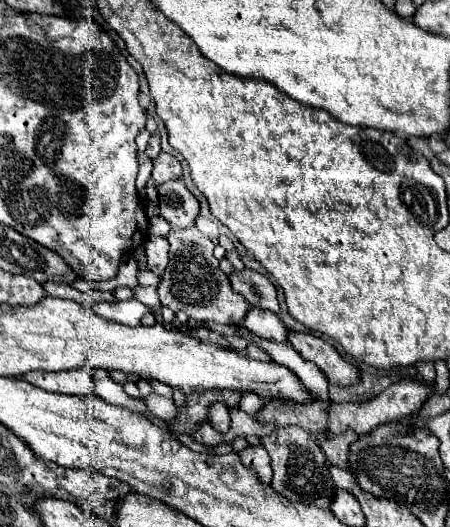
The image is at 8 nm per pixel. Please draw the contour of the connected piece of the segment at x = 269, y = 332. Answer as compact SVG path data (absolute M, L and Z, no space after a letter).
M251 307L247 317L243 319L243 325L251 333L255 333L257 337L263 337L263 339L269 339L269 341L277 341L277 343L285 343L287 341L287 327L271 311L263 311L263 309Z

